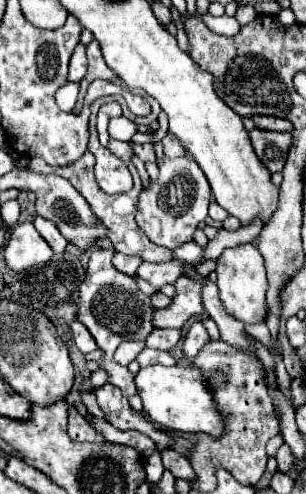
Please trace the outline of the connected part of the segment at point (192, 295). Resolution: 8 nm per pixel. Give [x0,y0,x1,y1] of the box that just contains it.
[153,276,201,328]

